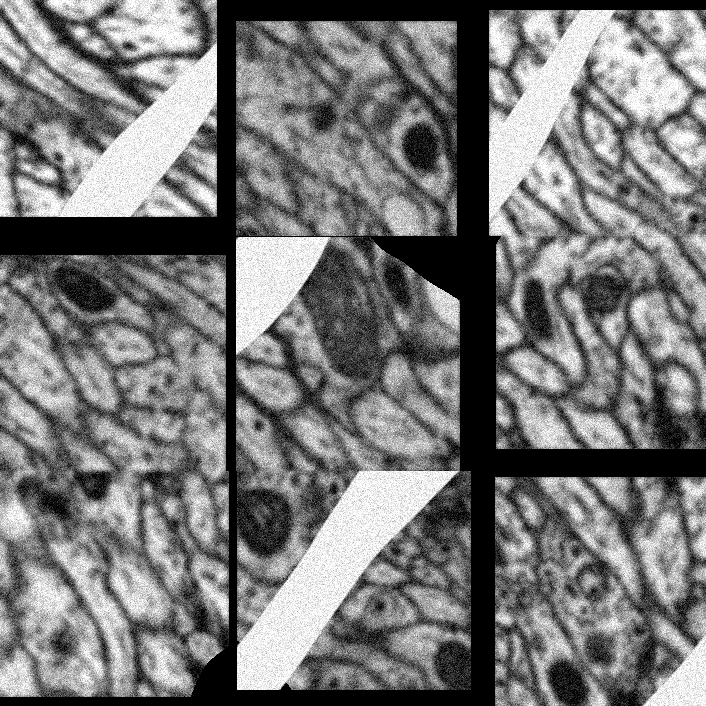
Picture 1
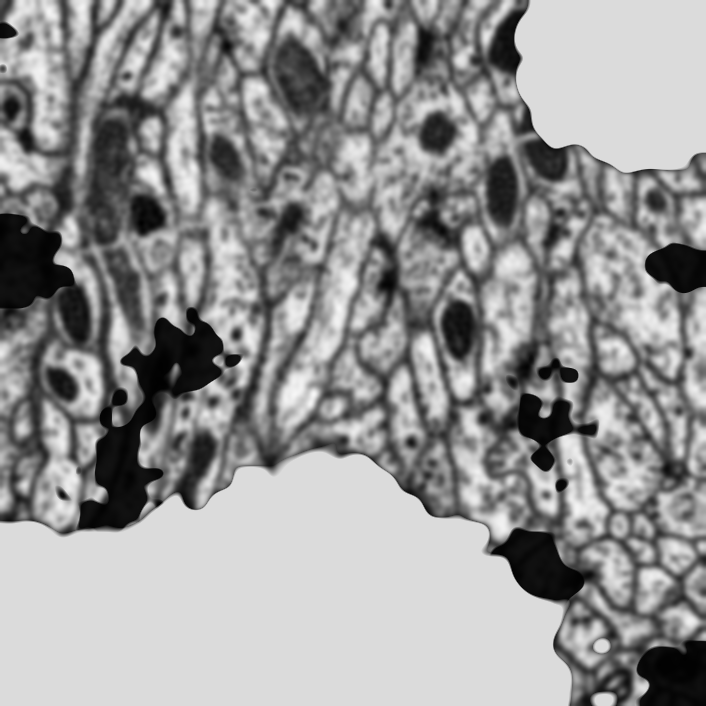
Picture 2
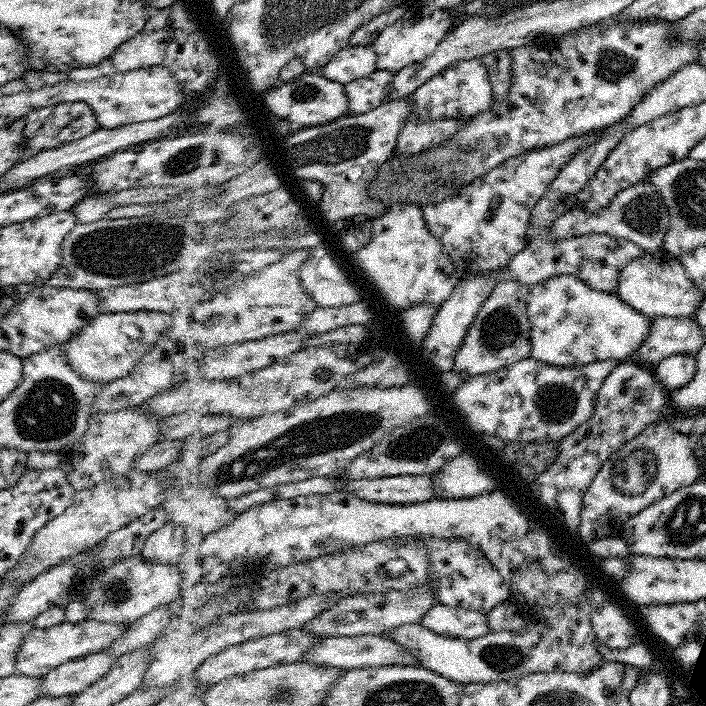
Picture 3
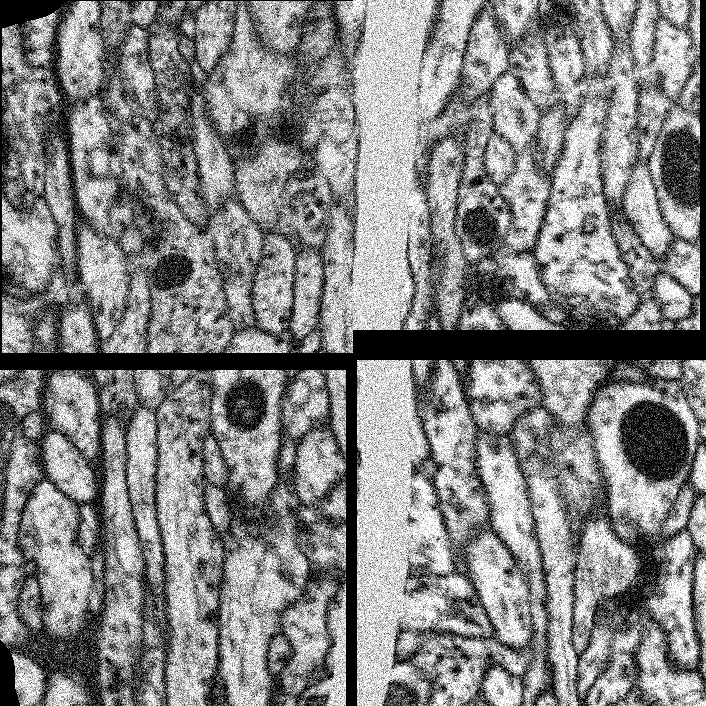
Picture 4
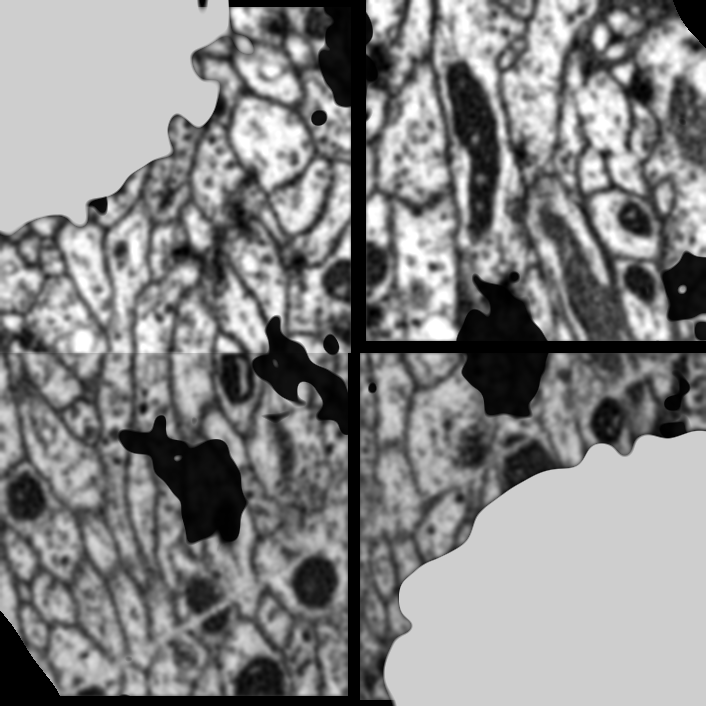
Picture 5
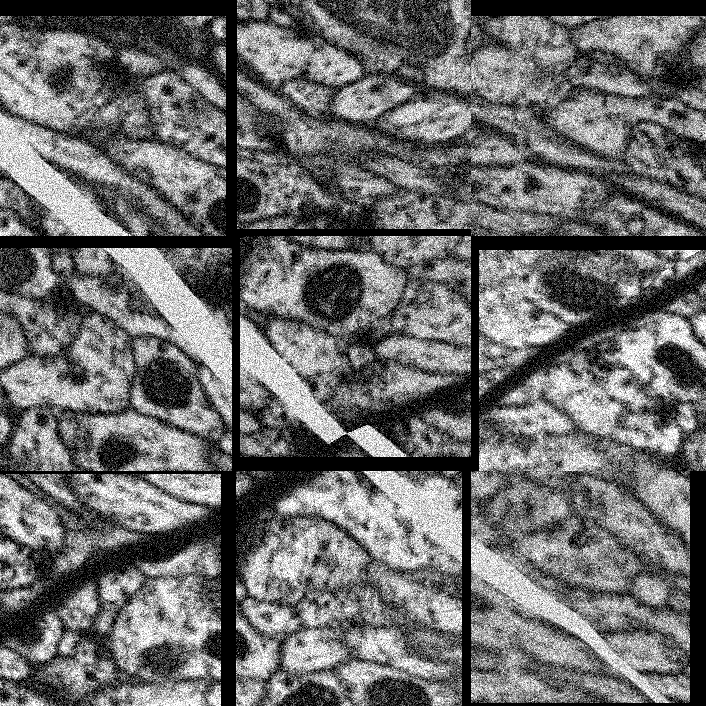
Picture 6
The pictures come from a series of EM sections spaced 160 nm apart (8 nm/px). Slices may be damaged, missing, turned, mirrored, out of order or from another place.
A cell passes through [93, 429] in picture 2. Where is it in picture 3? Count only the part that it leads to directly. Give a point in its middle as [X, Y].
[370, 92]

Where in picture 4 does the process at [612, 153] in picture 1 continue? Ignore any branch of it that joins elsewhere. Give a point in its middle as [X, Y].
[305, 403]

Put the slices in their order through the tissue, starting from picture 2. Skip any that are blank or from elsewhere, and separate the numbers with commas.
2, 5, 3, 6, 4, 1

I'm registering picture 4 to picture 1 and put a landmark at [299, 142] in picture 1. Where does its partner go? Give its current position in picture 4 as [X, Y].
[203, 268]

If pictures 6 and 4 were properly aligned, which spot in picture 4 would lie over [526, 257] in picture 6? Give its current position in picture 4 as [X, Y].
[170, 244]

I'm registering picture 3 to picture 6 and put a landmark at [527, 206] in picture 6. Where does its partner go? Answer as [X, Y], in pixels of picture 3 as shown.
[189, 175]

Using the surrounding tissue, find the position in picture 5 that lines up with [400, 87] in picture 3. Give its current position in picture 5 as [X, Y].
[563, 133]

